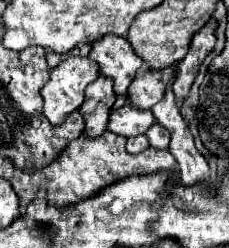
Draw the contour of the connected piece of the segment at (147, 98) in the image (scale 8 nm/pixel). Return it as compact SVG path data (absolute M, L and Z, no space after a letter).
M176 65L160 69L160 71L152 71L152 69L142 69L136 79L132 81L132 85L128 87L128 99L132 107L138 109L150 109L156 103L160 103L160 99L164 97L164 91L168 87L168 81L176 75Z

